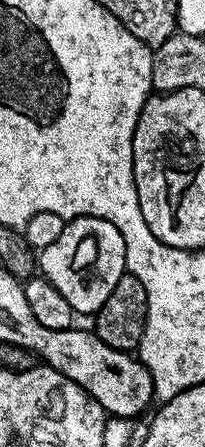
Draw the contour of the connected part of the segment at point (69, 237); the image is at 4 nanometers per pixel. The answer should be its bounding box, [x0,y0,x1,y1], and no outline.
[38,215,126,317]

